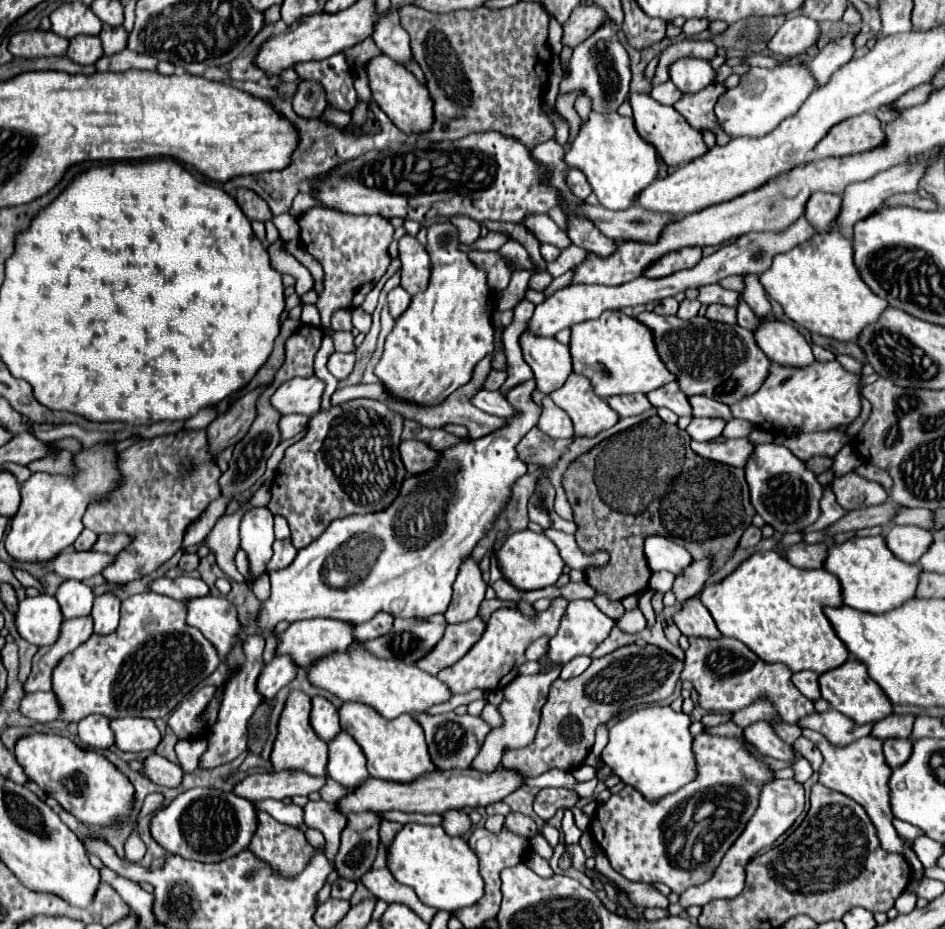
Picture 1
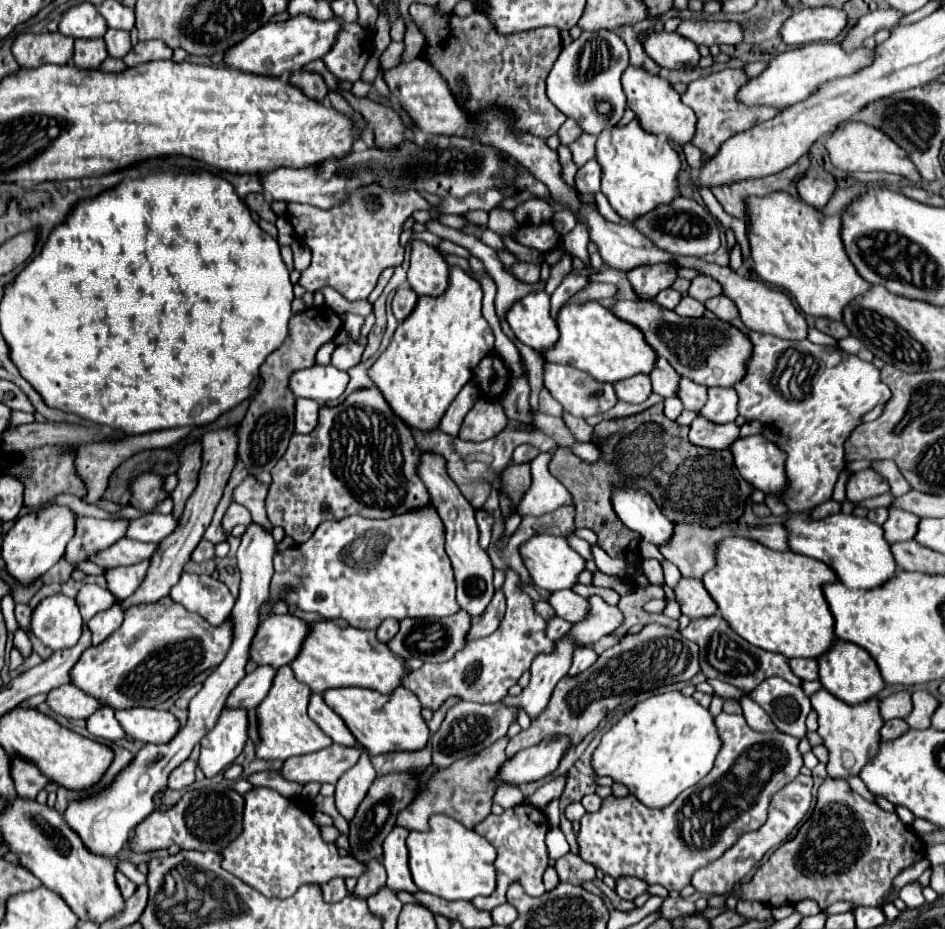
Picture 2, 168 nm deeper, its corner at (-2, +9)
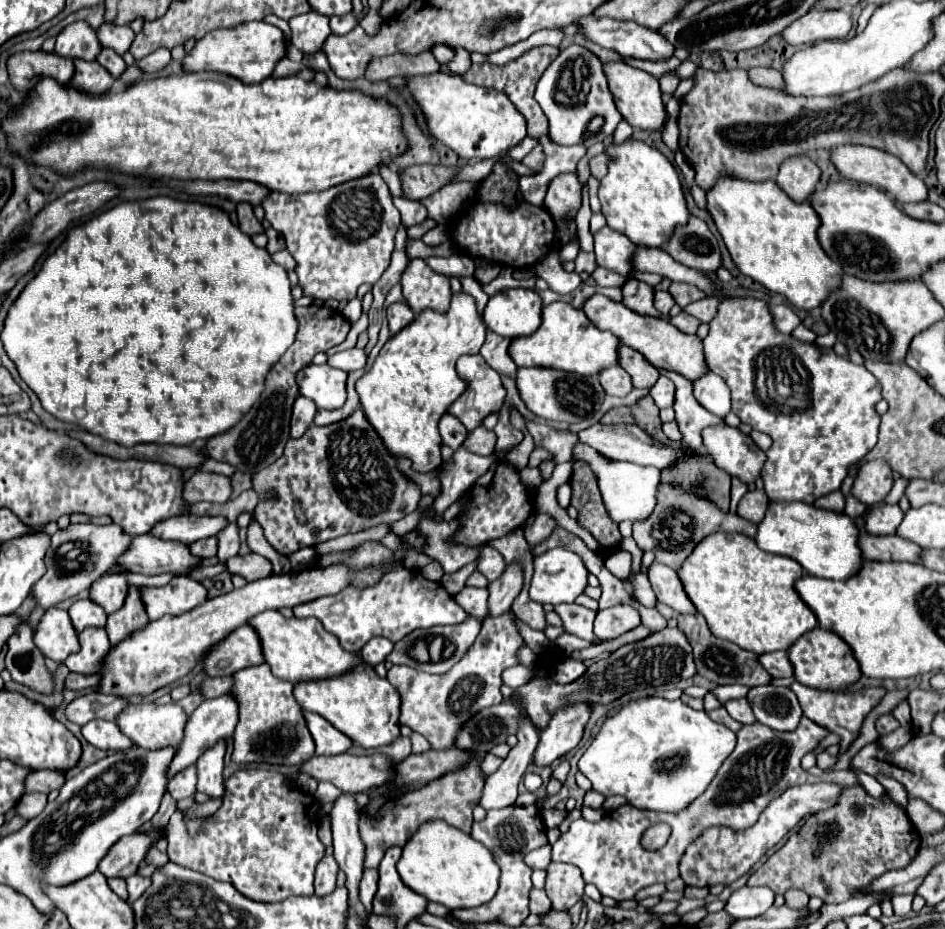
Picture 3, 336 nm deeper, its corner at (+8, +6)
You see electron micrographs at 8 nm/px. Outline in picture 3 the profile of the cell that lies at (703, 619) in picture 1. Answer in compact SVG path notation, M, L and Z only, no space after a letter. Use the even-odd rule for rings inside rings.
M655 561L647 569L647 575L649 575L651 587L653 587L659 603L669 605L677 613L695 613L695 607L689 601L689 597L685 595L683 585L677 577L677 571L673 571L671 567L665 567L665 565Z

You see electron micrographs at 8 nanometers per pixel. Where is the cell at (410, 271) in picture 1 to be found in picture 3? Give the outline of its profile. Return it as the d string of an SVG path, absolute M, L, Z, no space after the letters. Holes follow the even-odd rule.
M423 259L409 261L401 279L401 287L403 287L403 297L407 305L417 315L425 309L445 313L453 297L449 287L449 277L429 269Z

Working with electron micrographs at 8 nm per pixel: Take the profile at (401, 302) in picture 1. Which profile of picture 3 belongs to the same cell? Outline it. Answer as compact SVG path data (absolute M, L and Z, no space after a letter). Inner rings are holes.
M393 303L387 307L387 321L391 335L399 333L403 327L407 327L415 319L415 313L407 303Z

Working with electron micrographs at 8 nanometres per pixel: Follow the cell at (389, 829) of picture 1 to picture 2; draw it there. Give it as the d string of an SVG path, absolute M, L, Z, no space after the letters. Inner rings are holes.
M395 826L391 830L391 834L383 842L383 850L385 850L383 866L387 870L387 888L417 892L407 866L407 846L405 846L407 834L409 832L403 830L403 826Z

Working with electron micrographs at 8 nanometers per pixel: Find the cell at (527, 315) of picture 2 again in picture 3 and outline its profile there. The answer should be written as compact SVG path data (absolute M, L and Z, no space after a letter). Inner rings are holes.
M503 289L489 297L483 323L501 337L531 335L541 325L541 297L531 289Z

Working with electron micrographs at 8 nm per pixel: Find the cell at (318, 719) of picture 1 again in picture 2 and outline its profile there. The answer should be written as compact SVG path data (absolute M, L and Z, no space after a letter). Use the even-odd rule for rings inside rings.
M311 694L311 702L309 702L309 718L335 742L335 744L343 744L343 746L353 746L357 740L353 738L353 734L349 732L349 728L345 726L345 722L339 718L339 714L335 714L323 700L321 694Z

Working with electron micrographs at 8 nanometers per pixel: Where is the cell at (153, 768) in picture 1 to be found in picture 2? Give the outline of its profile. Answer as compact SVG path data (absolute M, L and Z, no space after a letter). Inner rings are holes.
M187 758L183 764L179 764L179 768L175 768L175 772L171 772L169 776L169 788L185 788L189 784L193 784L195 780L195 766L197 762L193 762L191 758Z

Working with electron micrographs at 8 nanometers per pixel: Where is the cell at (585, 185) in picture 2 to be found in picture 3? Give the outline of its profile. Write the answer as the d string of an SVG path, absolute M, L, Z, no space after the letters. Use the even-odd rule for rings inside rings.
M599 153L597 157L593 157L593 159L589 161L589 167L591 167L591 173L593 173L595 179L601 179L601 177L605 175L609 161L611 161L611 157L609 157L607 153Z

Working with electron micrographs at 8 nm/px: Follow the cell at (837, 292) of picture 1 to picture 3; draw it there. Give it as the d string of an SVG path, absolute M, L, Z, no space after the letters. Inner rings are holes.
M725 175L725 179L717 179L717 183L707 191L707 211L711 213L739 271L755 279L769 291L785 295L791 305L805 311L815 309L837 287L843 271L841 267L837 267L837 263L833 263L833 259L825 255L825 251L817 241L817 227L819 227L817 213L809 203L793 203L777 187L775 181L747 183L743 179L729 179L729 175Z

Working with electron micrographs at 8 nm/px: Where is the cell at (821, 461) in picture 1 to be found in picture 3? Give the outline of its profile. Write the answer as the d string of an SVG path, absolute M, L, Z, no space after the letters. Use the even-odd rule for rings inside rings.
M723 299L719 303L719 311L717 315L713 317L711 321L711 331L709 335L703 339L703 351L705 351L705 363L707 363L707 369L717 373L719 377L723 377L731 389L731 399L733 399L733 411L739 415L741 423L747 423L751 425L751 429L755 431L761 431L761 433L767 433L771 439L773 439L773 445L769 447L769 451L765 453L767 455L767 461L761 469L761 477L763 477L763 483L765 483L765 491L769 495L771 501L803 501L803 503L815 503L819 497L827 495L827 493L833 493L841 487L843 479L847 477L849 473L849 467L859 463L877 443L877 433L879 433L879 421L881 421L881 415L877 413L875 405L881 401L881 385L879 381L863 367L863 365L855 365L851 363L847 357L839 357L835 355L833 349L829 347L819 347L815 343L801 343L797 341L793 335L783 335L775 329L773 325L773 315L769 311L769 305L765 301L759 301L759 299ZM769 375L773 375L773 391L777 395L771 395L771 387L769 387Z

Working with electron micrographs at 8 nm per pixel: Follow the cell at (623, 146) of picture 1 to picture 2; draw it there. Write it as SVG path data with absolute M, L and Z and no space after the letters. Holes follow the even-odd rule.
M633 118L625 126L611 126L605 128L595 146L595 160L599 160L599 166L603 168L601 176L601 192L607 196L613 210L623 220L635 220L641 214L647 214L657 204L671 202L679 190L677 190L677 174L681 168L679 154L671 148L667 138L655 136L645 132L637 118Z

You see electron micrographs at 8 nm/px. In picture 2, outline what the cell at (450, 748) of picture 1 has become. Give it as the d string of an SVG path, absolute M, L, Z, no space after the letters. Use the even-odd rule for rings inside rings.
M459 702L457 706L449 708L445 720L441 722L439 730L431 736L431 750L433 750L433 764L439 768L451 766L455 760L473 756L483 748L491 746L495 740L507 734L509 724L517 718L517 708L503 706L503 704L477 704L477 702Z

